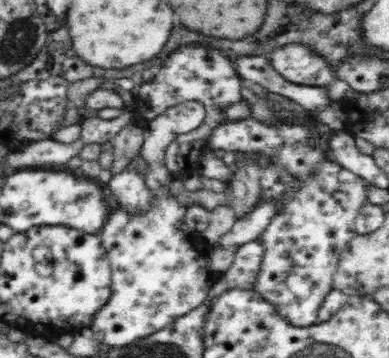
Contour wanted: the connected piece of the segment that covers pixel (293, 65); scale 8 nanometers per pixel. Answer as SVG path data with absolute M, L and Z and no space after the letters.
M292 44L273 50L268 59L287 82L313 87L327 87L334 81L326 59L310 47Z

